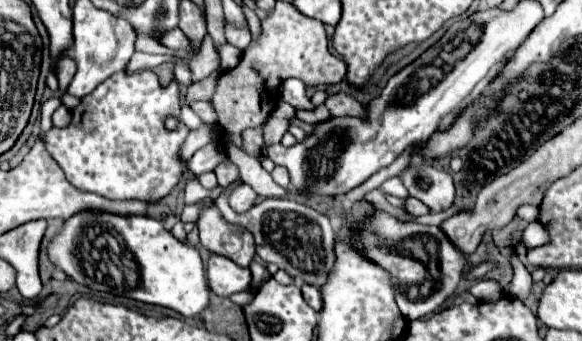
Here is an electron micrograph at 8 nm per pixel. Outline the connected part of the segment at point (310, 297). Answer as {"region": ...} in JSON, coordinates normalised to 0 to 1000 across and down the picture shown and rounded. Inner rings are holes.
{"region":[[[519,839],[519,850],[522,850],[522,880],[543,909],[543,915],[550,915],[553,909],[553,868],[550,868],[550,856],[540,845],[540,839]]]}

